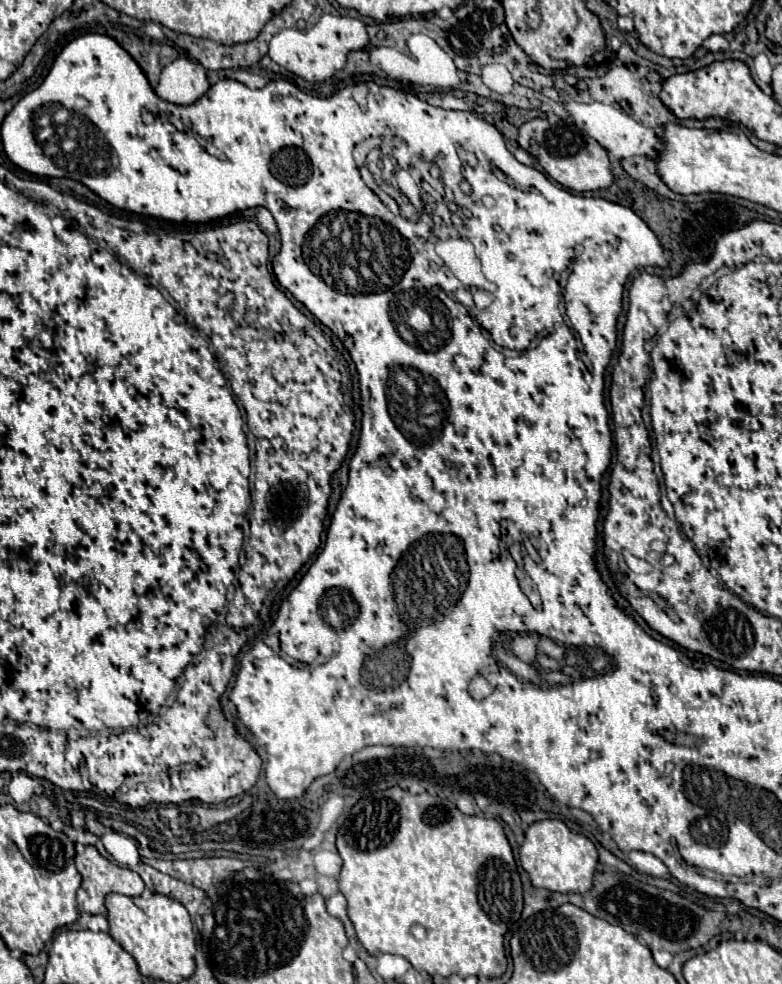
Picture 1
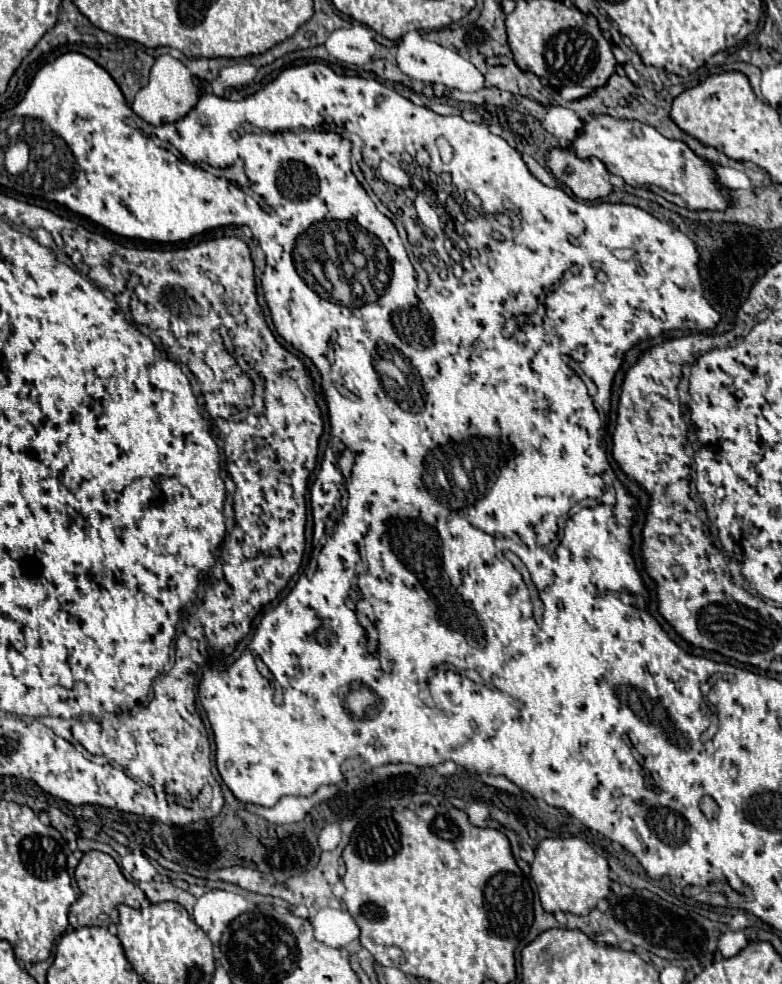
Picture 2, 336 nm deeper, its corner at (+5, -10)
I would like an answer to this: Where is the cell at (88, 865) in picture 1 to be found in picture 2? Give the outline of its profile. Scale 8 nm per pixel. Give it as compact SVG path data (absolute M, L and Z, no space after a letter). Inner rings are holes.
M91 850L83 854L83 858L79 860L79 866L75 868L75 880L81 890L81 896L72 904L71 913L76 914L81 920L81 926L105 926L107 928L109 924L117 924L119 904L139 908L141 900L145 900L143 890L121 874L117 862L109 854L103 854L99 850Z

